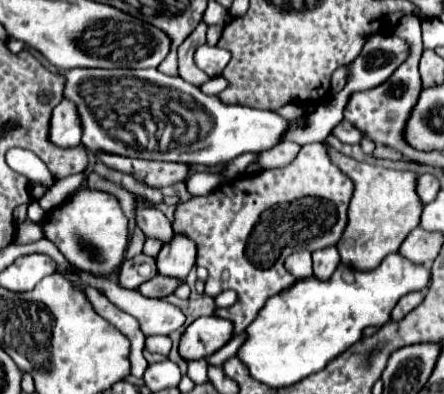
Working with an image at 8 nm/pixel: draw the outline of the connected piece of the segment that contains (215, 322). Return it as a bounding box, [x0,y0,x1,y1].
[179,316,233,362]

